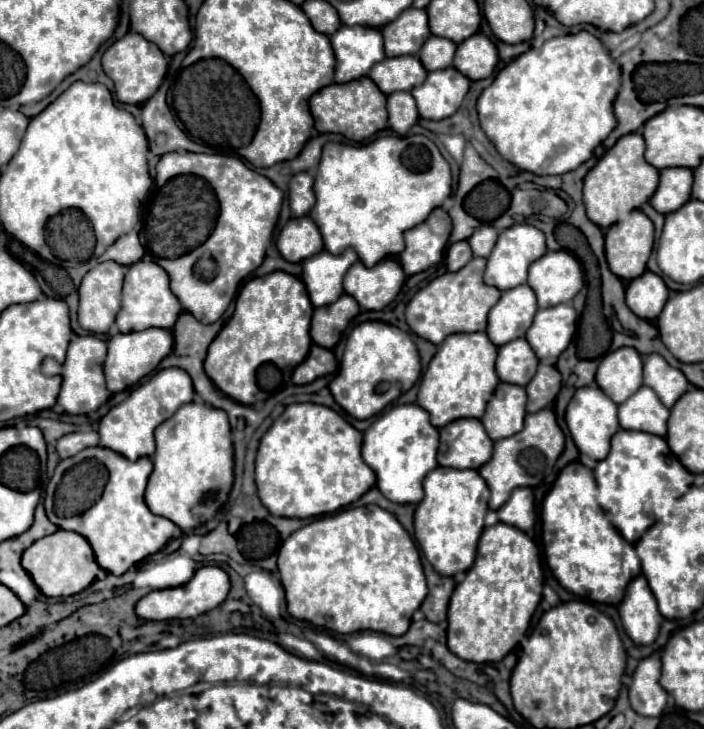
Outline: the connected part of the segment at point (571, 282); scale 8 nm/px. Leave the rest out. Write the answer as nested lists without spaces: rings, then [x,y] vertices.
[[[547,251],[529,267],[527,285],[535,291],[541,309],[569,303],[583,287],[583,271],[571,253]]]

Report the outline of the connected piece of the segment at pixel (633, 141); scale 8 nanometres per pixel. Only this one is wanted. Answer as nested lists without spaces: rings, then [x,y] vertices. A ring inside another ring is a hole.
[[[629,133],[629,135],[621,137],[613,145],[613,149],[609,149],[585,177],[582,192],[587,217],[601,229],[607,229],[609,225],[617,223],[621,215],[625,215],[633,209],[639,209],[655,193],[655,189],[659,185],[659,171],[645,161],[643,153],[645,153],[643,135]]]

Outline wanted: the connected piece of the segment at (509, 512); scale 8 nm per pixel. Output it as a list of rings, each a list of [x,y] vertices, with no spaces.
[[[515,489],[509,501],[497,511],[499,521],[513,525],[521,531],[529,531],[535,523],[535,507],[533,507],[533,491],[531,489]]]

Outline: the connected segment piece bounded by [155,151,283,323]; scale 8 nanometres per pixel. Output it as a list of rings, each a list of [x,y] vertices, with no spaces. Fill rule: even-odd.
[[[189,151],[165,153],[157,163],[155,182],[162,187],[172,177],[185,173],[205,177],[213,185],[220,205],[217,229],[213,231],[213,237],[209,237],[205,245],[197,247],[193,253],[174,259],[156,258],[155,263],[167,271],[169,287],[183,309],[193,313],[193,317],[197,317],[201,323],[213,323],[235,299],[241,281],[263,263],[265,251],[273,241],[283,191],[267,177],[251,171],[238,156],[205,155]],[[205,257],[213,261],[207,277],[203,277],[203,271],[197,269],[197,263],[205,261]]]

